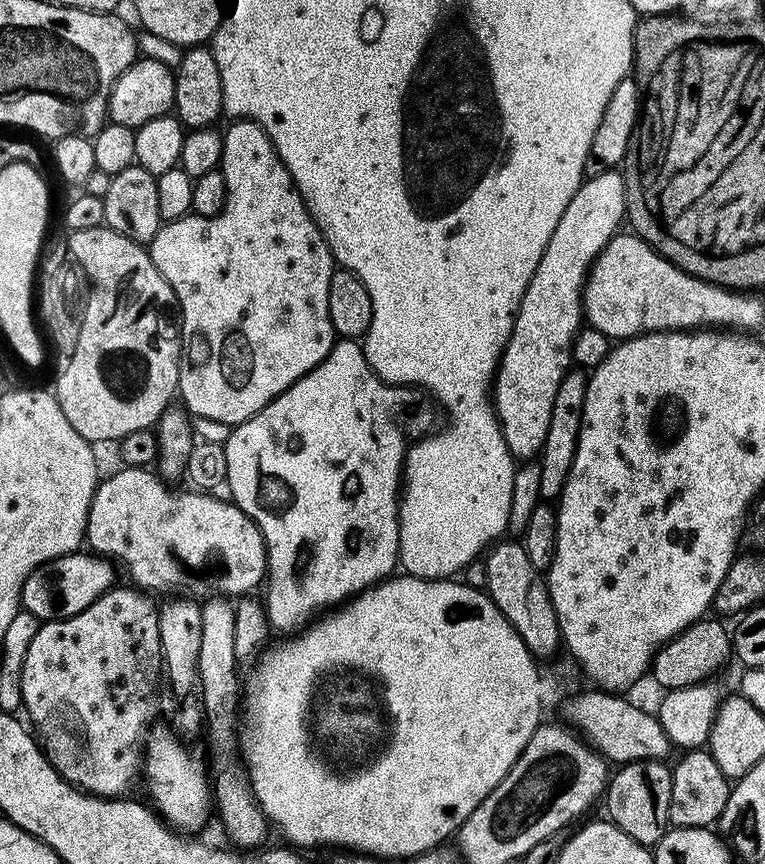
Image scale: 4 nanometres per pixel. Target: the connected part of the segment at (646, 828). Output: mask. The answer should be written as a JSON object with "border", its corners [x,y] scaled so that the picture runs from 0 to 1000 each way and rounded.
{"border":[[[835,880],[807,888],[792,909],[793,948],[808,956],[829,975],[855,979],[875,961],[876,910],[878,890],[861,880]]]}

